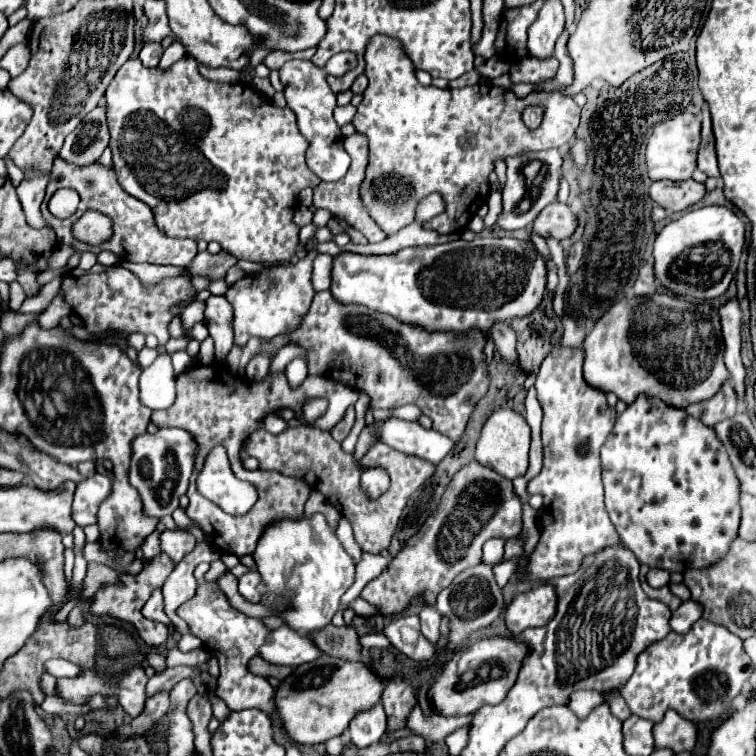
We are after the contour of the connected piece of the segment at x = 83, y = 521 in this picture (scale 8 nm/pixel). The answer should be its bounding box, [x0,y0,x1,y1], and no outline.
[72,473,112,527]

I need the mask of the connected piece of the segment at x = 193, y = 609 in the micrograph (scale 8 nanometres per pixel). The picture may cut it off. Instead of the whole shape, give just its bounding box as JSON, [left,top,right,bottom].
[178,581,274,715]

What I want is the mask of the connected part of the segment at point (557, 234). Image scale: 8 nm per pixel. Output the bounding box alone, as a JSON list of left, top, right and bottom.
[534,201,576,239]

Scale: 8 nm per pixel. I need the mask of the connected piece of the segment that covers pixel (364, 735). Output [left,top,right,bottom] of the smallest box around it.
[348,703,386,747]

